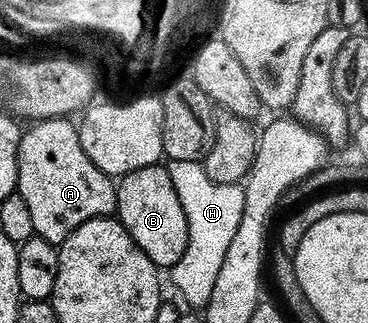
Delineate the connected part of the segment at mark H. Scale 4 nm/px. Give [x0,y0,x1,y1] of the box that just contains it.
[167,160,244,306]

